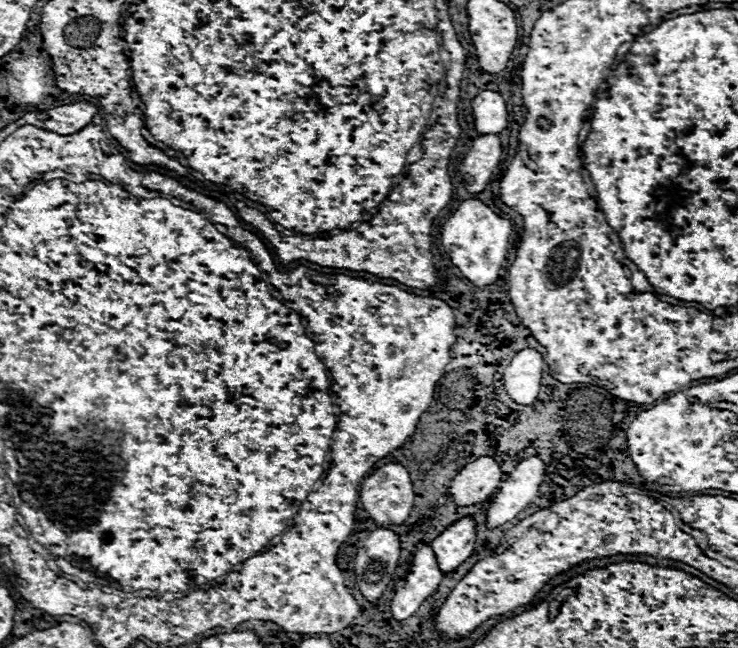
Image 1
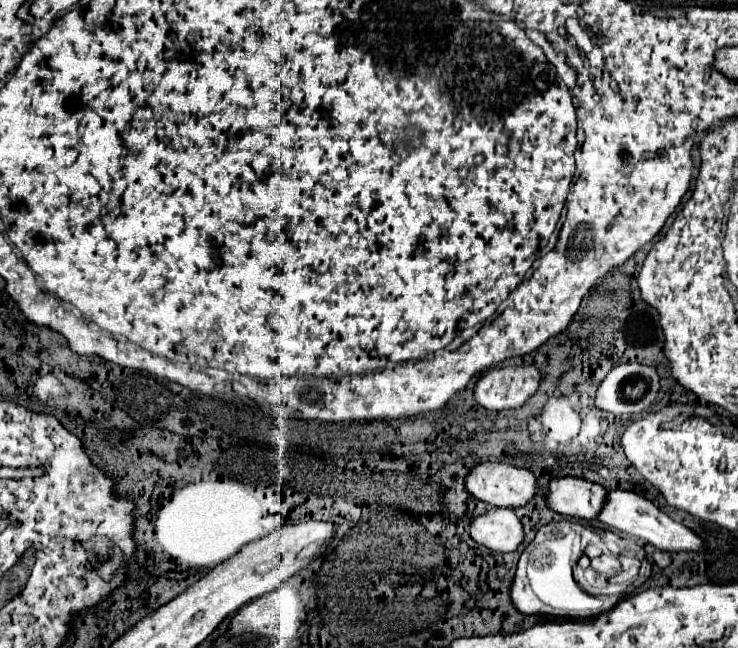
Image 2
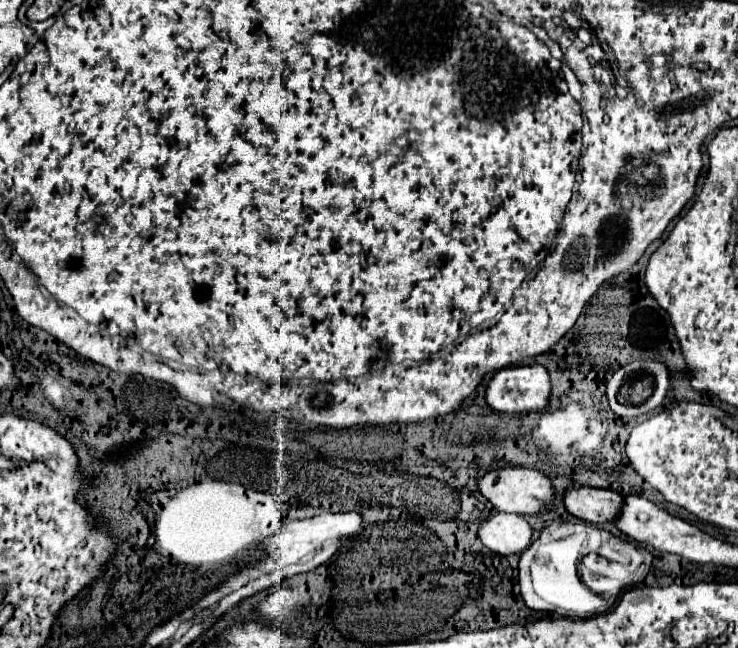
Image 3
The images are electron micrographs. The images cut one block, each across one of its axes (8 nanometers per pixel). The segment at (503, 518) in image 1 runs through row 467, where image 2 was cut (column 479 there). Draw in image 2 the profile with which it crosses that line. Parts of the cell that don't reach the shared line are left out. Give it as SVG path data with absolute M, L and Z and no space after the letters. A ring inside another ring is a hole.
M490 510L478 516L470 526L470 536L496 552L516 552L524 542L524 528L514 510Z

